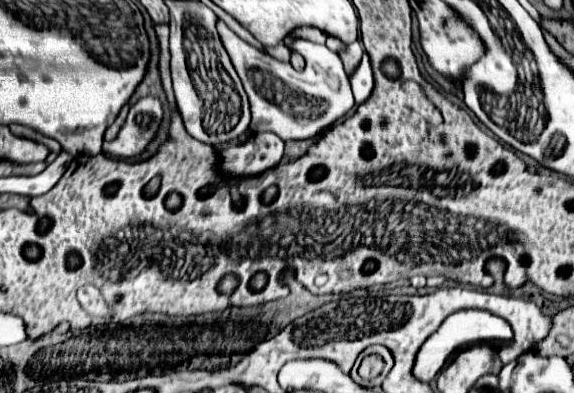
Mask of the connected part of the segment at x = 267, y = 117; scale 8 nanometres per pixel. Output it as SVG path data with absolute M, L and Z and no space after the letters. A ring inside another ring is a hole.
M220 20L218 32L248 94L252 108L252 132L274 132L282 140L306 140L322 134L326 128L330 128L330 124L334 126L338 118L352 110L354 96L348 74L342 68L340 56L328 50L326 45L296 40L290 50L300 52L306 60L304 72L296 72L288 62L278 62L266 52L234 36L234 32L230 32L230 28L226 28L226 24Z

